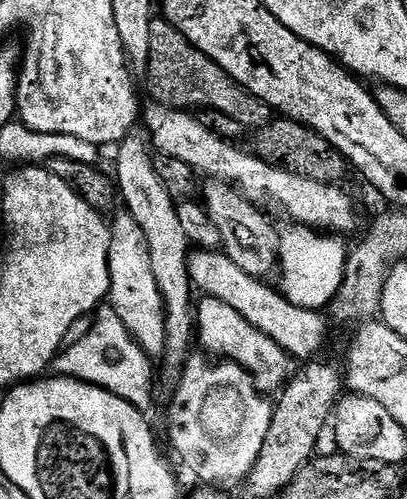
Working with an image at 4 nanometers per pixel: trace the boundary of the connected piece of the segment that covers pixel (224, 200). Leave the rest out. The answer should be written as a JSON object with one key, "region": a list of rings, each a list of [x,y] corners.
{"region":[[[209,179],[205,185],[205,198],[203,198],[203,204],[206,209],[209,210],[209,217],[215,223],[215,227],[219,227],[222,238],[226,242],[230,241],[233,245],[238,245],[243,252],[249,253],[246,257],[242,256],[240,262],[243,268],[247,270],[251,276],[259,277],[262,279],[268,278],[268,273],[278,268],[279,258],[281,255],[281,233],[279,229],[269,222],[269,217],[264,213],[260,204],[254,203],[237,188],[236,185],[222,181],[220,179]]]}

